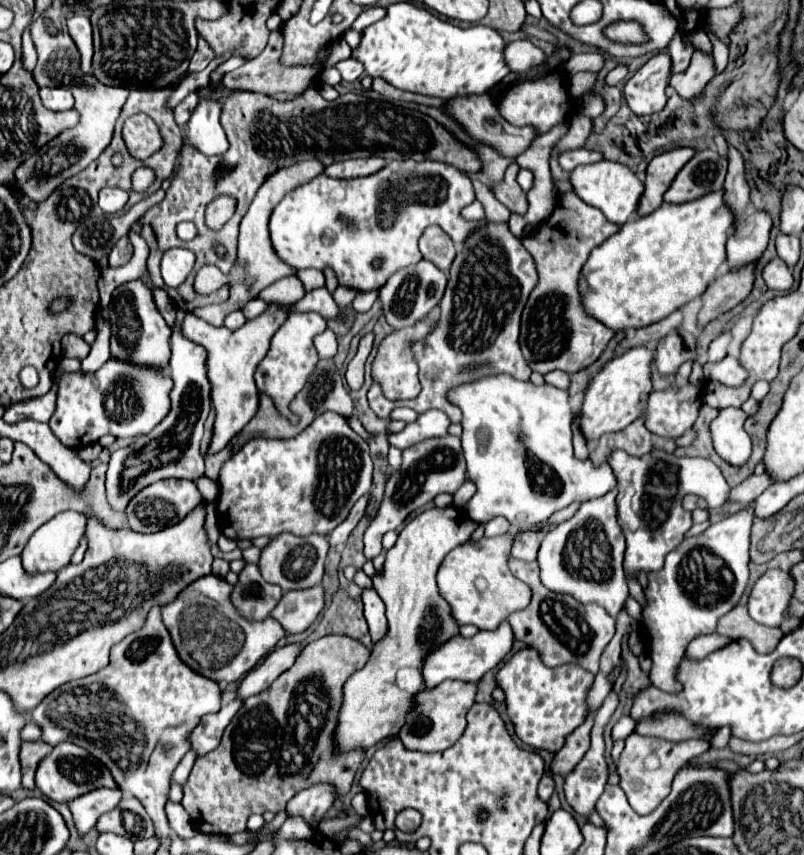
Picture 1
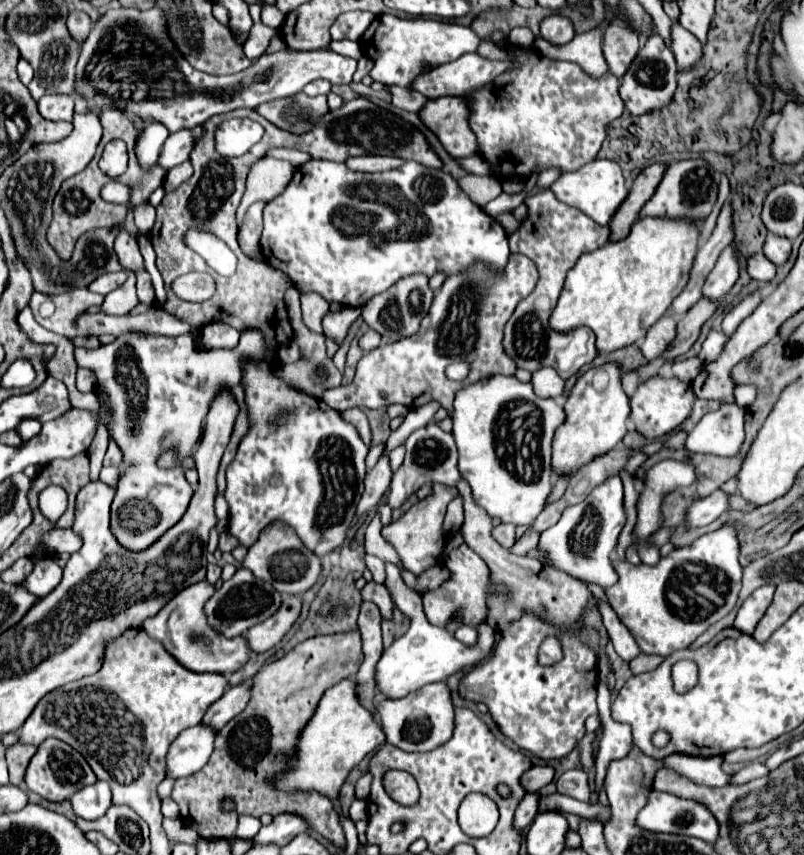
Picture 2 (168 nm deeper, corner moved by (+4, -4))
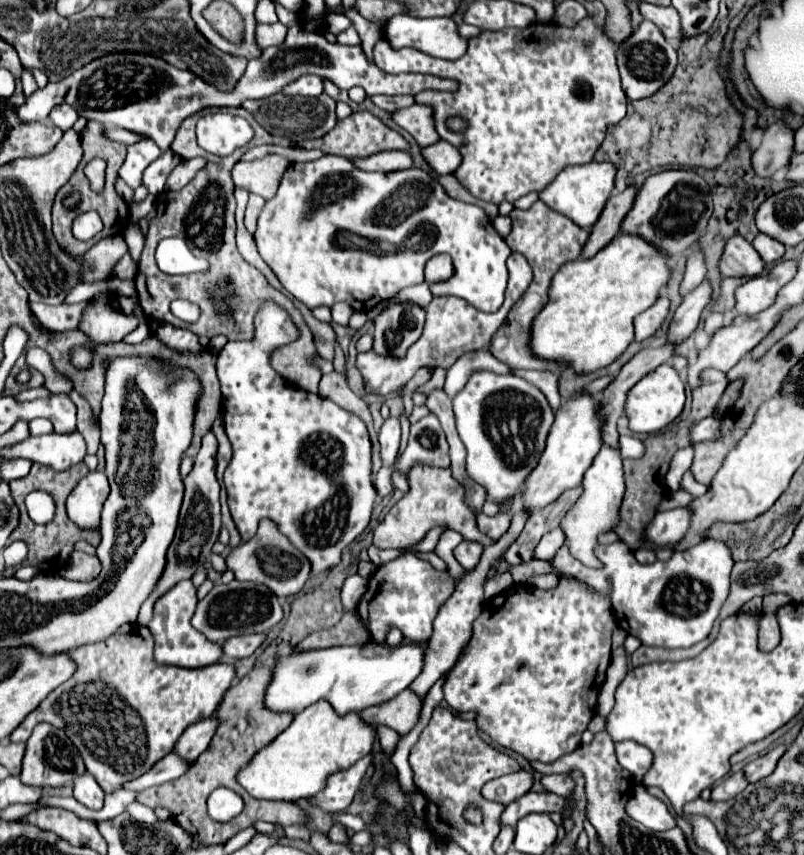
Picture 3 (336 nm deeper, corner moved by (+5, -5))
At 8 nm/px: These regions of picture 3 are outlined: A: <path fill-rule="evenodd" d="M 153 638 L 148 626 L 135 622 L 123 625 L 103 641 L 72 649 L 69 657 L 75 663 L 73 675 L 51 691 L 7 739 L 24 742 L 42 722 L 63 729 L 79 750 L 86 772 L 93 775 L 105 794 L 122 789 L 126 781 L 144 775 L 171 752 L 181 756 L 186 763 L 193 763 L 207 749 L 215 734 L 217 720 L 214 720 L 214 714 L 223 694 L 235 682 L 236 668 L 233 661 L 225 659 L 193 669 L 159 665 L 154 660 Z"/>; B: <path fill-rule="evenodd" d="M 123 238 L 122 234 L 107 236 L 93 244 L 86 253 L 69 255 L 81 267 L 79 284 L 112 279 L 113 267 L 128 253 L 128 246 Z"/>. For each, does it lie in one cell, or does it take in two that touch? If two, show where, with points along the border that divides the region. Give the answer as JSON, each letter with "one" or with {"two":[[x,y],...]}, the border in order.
{"A":{"two":[[213,716],[211,715],[193,722],[174,742],[172,751]]},"B":"one"}

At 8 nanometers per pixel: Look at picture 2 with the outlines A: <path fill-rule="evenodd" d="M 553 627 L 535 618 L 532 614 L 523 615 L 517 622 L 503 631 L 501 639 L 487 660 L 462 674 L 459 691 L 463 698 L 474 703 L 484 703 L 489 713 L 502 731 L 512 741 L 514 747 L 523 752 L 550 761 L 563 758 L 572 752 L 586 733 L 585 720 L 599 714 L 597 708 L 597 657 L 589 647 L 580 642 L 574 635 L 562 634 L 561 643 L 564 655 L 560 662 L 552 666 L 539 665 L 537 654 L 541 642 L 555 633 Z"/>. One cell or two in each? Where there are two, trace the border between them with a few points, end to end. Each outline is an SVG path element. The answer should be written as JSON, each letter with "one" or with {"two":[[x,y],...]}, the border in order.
{"A":"one"}

